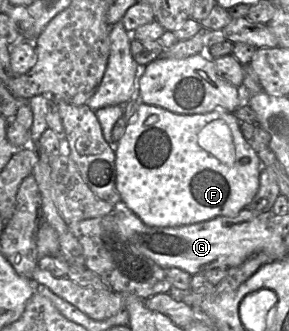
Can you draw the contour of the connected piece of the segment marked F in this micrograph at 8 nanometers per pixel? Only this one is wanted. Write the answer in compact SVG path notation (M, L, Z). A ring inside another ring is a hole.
M139 104L136 121L127 125L126 130L120 140L115 144L115 170L116 170L116 189L120 195L121 202L125 207L134 213L144 224L150 227L178 227L191 225L194 223L208 221L217 217L234 217L252 201L259 187L259 174L263 169L261 161L249 142L240 133L240 122L232 113L226 111L211 111L203 114L176 114L158 106ZM210 122L226 123L230 130L230 136L235 148L234 162L232 165L225 165L213 155L202 149L197 141L200 130ZM242 158L248 158L247 164L241 164Z

